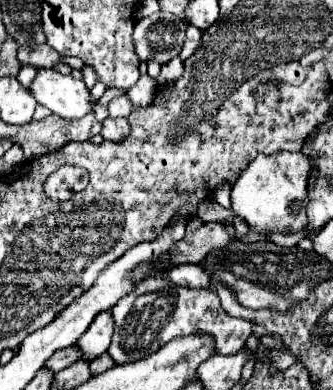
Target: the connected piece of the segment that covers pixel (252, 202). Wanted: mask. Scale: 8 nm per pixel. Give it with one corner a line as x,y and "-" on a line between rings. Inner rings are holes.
277,152
271,156
257,154
257,158
249,162
249,166
241,172
241,176
237,178
237,182
231,188
231,208
241,220
245,220
245,224
251,228
251,232
257,232
257,234
271,234
271,232
295,234
307,226
305,206
307,206
309,172
311,172
311,164
309,164
307,156
287,154
287,152

